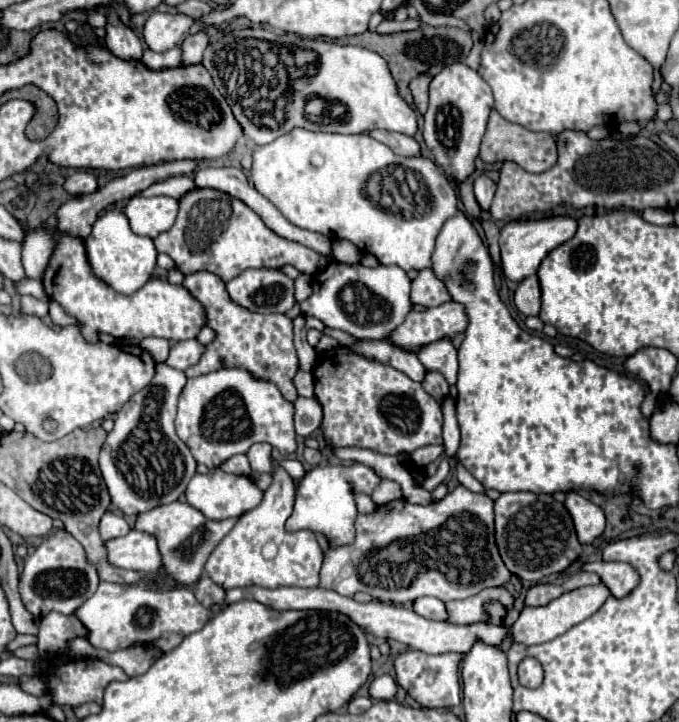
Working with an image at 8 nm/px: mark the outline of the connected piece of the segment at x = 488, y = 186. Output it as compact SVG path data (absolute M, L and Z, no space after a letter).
M481 174L479 178L475 178L475 196L477 196L477 202L481 204L481 208L487 212L489 206L491 206L491 200L493 200L493 194L495 194L495 182Z

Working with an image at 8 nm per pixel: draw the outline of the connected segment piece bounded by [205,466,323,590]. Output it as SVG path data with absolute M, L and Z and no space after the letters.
M275 466L273 484L263 494L259 506L249 510L239 518L235 528L215 546L205 562L205 572L221 588L245 588L245 586L301 586L315 588L319 586L319 570L323 564L323 550L309 530L285 532L285 520L293 510L293 492L295 484L291 476Z

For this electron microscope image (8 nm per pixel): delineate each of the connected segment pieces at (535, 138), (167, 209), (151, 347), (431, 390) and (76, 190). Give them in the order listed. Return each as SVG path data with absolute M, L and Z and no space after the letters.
M493 110L489 116L485 140L481 142L479 156L483 162L491 162L491 164L511 160L511 162L517 162L523 170L527 170L531 174L541 174L557 162L557 144L549 132L531 132L519 124L507 122L497 110Z
M137 194L127 202L125 214L131 222L133 232L155 238L173 226L177 208L179 208L179 202L175 198L169 198L169 196L145 198Z
M145 338L141 340L141 348L147 350L155 358L155 362L165 362L169 356L171 344L165 338Z
M427 372L425 380L423 380L423 388L427 394L431 394L439 404L443 402L443 398L449 394L449 384L443 378L443 374L439 372Z
M79 170L65 180L65 190L71 194L79 194L79 196L91 194L97 190L97 178L85 170Z

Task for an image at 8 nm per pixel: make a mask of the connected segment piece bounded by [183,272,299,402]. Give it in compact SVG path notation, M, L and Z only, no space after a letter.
M195 272L185 276L183 286L205 306L207 310L207 326L211 326L217 332L217 338L207 344L205 356L201 360L187 368L187 378L201 376L205 370L221 370L221 368L245 368L253 376L271 380L277 384L277 388L283 392L283 396L291 402L297 400L293 376L299 370L297 364L297 352L293 346L293 322L285 314L255 314L245 312L245 308L237 308L225 296L225 282L219 276L213 276L211 272Z

